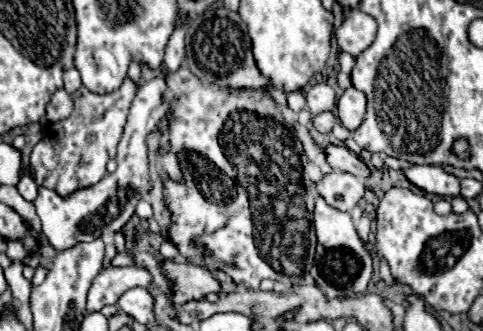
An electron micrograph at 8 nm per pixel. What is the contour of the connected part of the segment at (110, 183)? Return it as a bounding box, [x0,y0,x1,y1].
[34,77,166,251]

